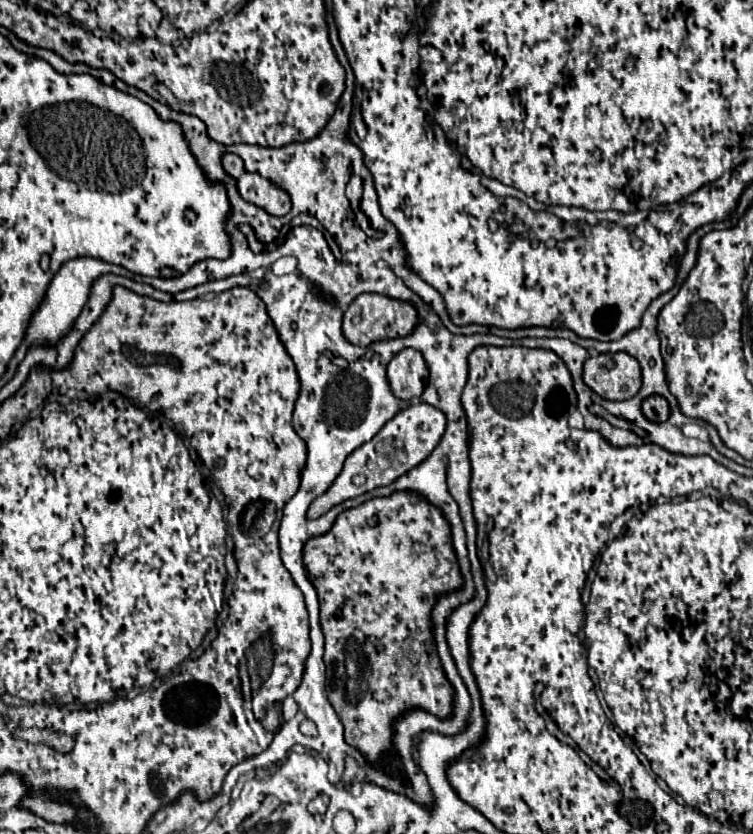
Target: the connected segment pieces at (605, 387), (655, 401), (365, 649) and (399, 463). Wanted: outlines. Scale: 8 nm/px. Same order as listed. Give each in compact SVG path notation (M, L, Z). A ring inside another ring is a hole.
M623 351L599 353L585 361L583 379L597 395L611 401L625 401L641 389L641 365Z
M651 395L643 401L643 413L649 421L655 421L655 423L661 423L669 417L669 403L665 397L661 395Z
M407 491L369 499L355 509L343 511L329 533L313 537L305 545L303 559L319 595L321 627L327 641L323 655L327 665L327 697L345 727L345 741L357 747L369 761L377 761L391 749L391 721L405 709L423 707L437 717L451 717L453 687L443 673L431 635L431 607L435 599L463 585L449 535L449 523L443 513L421 495ZM439 559L453 561L451 571L443 577L435 575ZM407 637L417 637L425 645L417 665L405 659L399 649Z
M413 403L409 405L407 409L399 411L391 421L387 421L383 425L383 429L367 443L363 443L361 447L357 447L347 459L345 459L345 467L343 471L339 473L339 477L333 481L333 485L313 501L313 505L317 505L317 509L323 513L327 513L331 507L351 499L351 497L357 497L357 495L363 495L371 489L377 489L377 487L383 487L383 485L391 485L397 477L405 475L407 471L411 471L413 467L417 467L419 463L423 463L431 451L437 447L437 443L441 441L441 435L445 431L445 415L427 405L427 403ZM353 475L365 475L365 485L361 487L355 487L351 483L351 477Z

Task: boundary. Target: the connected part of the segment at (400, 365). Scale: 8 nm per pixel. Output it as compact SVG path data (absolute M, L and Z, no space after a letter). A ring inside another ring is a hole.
M417 349L399 351L387 365L387 379L391 391L399 399L409 401L421 397L427 377L429 377L429 369L425 365L423 355Z

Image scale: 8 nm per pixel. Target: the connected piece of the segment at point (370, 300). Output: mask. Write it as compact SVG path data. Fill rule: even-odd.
M363 293L353 299L349 309L343 313L343 337L359 347L367 347L369 343L381 341L381 339L393 339L393 337L405 337L413 331L417 325L417 311L413 305L389 299L377 293Z

